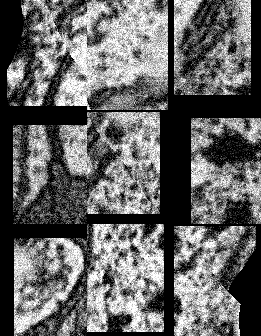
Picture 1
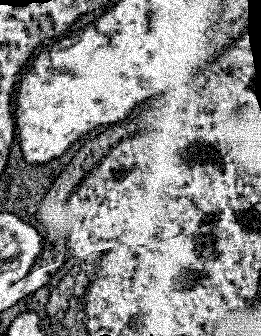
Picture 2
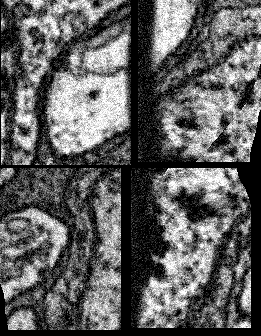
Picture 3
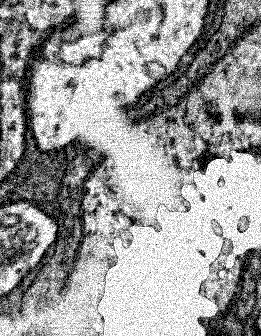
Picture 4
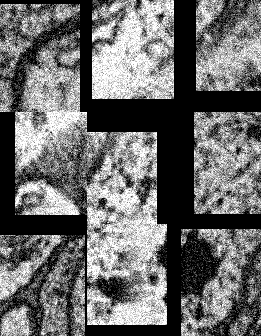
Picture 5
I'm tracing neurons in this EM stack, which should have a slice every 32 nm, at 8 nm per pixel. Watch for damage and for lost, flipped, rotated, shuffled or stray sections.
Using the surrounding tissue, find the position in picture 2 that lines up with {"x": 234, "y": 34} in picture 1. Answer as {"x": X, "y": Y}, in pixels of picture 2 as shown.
{"x": 232, "y": 62}

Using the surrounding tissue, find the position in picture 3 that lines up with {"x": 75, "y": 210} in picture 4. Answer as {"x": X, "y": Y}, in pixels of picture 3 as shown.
{"x": 84, "y": 209}

